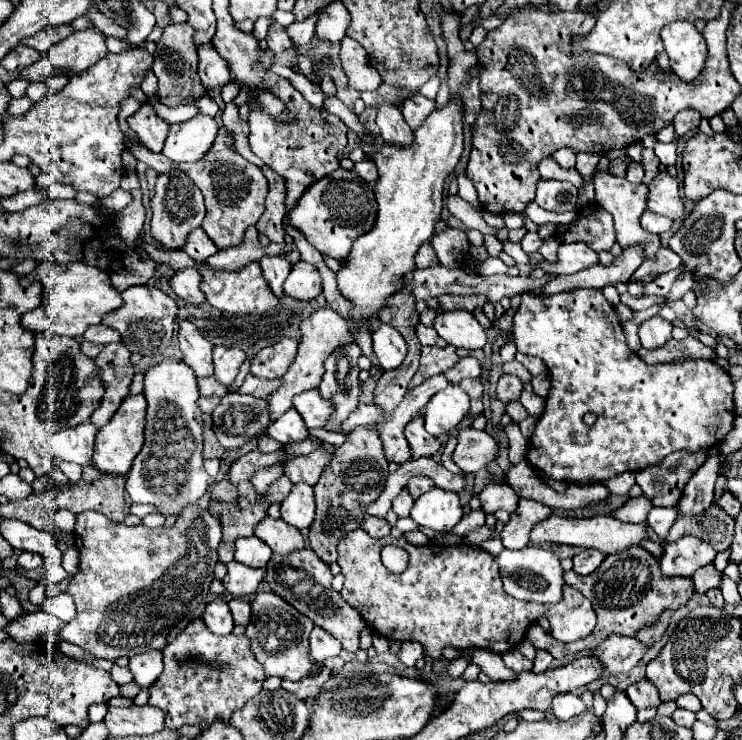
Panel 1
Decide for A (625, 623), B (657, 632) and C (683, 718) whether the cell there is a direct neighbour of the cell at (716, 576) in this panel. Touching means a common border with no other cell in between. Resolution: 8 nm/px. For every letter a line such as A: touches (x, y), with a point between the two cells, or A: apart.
A: touches (693, 585)
B: apart
C: apart

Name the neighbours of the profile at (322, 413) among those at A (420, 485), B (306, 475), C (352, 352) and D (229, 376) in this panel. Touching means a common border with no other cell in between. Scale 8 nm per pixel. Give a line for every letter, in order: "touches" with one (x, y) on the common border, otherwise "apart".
A: apart
B: apart
C: touches (327, 401)
D: apart

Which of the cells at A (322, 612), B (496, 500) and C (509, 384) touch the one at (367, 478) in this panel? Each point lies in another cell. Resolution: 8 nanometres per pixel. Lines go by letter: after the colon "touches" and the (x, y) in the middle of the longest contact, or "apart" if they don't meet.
A: touches (318, 556)
B: apart
C: apart

